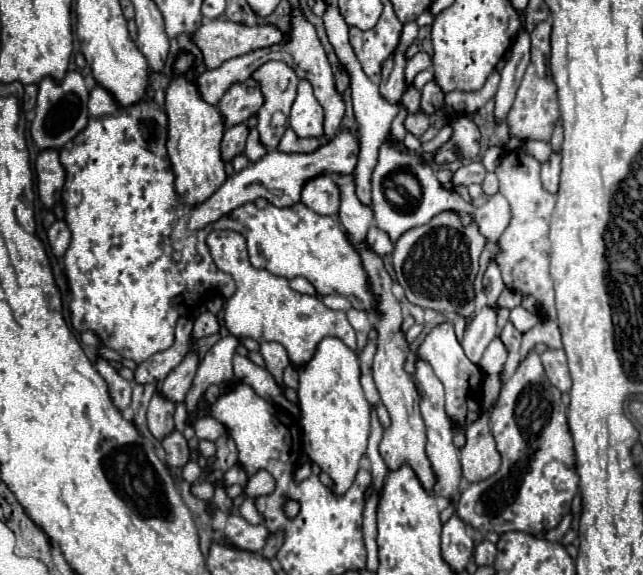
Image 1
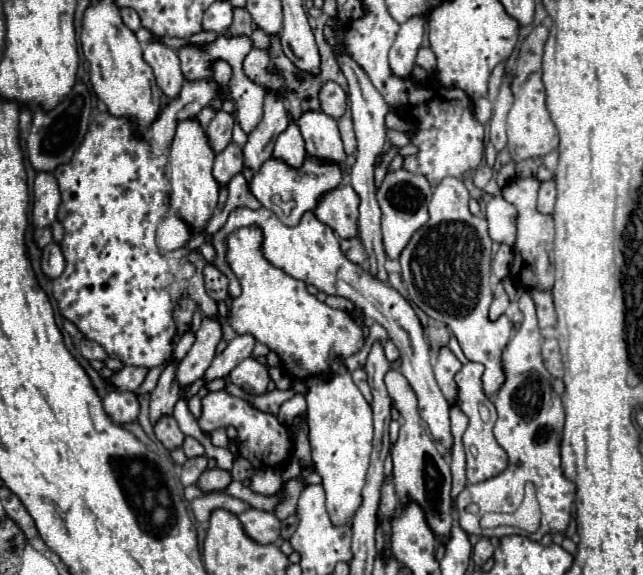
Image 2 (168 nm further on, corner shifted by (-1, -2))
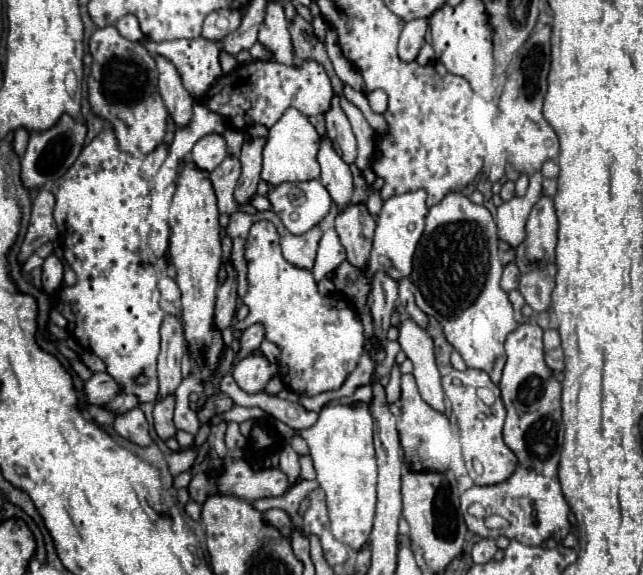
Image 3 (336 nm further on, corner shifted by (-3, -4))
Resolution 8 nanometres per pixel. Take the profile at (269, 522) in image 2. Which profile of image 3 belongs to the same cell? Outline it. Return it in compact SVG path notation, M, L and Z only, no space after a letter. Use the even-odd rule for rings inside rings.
M268 510L264 512L264 520L272 526L276 526L284 536L288 536L292 532L292 520L284 510Z

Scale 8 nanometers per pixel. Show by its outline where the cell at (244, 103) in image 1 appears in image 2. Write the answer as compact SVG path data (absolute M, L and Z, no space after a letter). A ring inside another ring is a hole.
M218 110L216 116L212 118L212 122L206 128L210 146L214 148L214 152L222 152L226 148L226 144L232 140L232 126L234 126L236 118L234 114L228 114L224 110Z

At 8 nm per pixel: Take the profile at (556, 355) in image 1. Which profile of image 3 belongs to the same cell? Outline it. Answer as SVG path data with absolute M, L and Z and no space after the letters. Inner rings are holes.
M544 330L544 356L546 364L554 370L560 372L564 370L564 358L562 358L562 348L560 348L560 336L558 330Z

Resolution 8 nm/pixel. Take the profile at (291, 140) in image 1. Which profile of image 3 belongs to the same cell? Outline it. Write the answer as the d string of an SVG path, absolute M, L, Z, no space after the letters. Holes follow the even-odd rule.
M288 108L284 116L268 130L262 150L262 180L266 180L270 186L278 186L282 182L304 182L318 178L318 140L320 134L308 122L308 118L296 108Z

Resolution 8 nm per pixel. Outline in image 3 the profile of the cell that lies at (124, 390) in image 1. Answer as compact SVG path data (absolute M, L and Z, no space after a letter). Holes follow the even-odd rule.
M134 408L134 410L126 412L126 414L116 416L114 430L122 438L126 438L126 440L130 440L130 442L134 442L134 444L138 444L142 448L146 448L146 446L152 444L152 438L148 434L148 424L146 424L144 412L140 408Z

